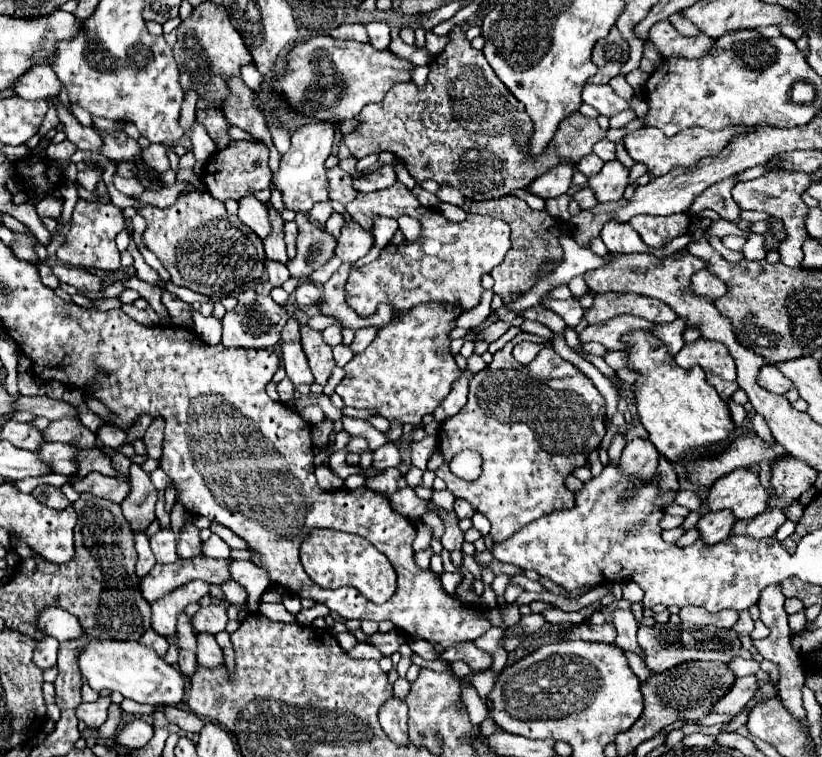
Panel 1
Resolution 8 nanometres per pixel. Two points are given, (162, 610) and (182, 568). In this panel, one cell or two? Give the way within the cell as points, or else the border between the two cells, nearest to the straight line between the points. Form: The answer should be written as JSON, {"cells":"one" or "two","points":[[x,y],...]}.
{"cells":"two","points":[[151,604],[163,595],[177,590],[177,587],[185,586],[185,583],[190,583],[194,580],[205,581],[205,583],[210,585]]}

